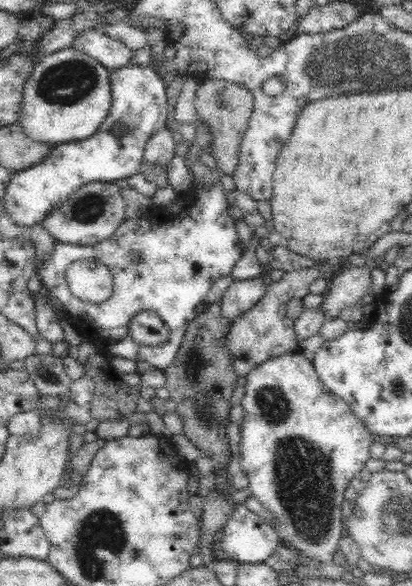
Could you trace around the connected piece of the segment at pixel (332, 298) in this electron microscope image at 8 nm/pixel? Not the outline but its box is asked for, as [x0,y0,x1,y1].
[320,265,372,319]

